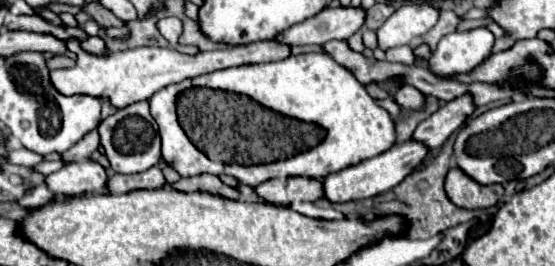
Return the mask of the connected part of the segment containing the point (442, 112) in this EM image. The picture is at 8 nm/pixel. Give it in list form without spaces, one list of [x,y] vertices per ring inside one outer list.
[[[468,94],[452,102],[446,102],[438,112],[434,112],[430,118],[418,124],[418,128],[412,134],[412,140],[422,142],[428,150],[436,150],[446,142],[446,138],[454,130],[458,130],[464,124],[464,120],[472,112],[474,112],[474,104]]]

